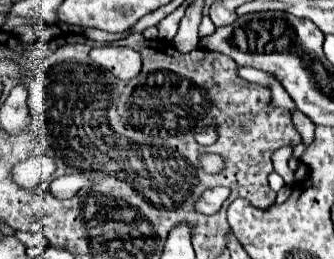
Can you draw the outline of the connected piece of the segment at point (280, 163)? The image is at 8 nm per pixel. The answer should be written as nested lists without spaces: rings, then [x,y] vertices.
[[[284,146],[278,149],[272,156],[274,170],[286,181],[286,185],[296,183],[294,171],[288,166],[288,160],[292,156],[292,150],[293,146]]]

